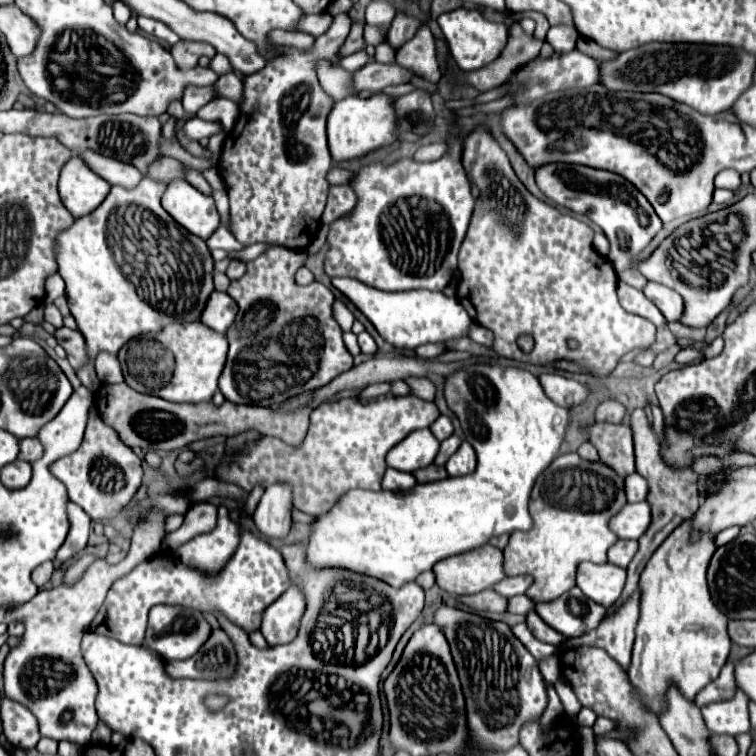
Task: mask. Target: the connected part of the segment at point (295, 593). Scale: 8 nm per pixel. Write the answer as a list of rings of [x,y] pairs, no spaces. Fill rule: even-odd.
[[[292,583],[290,589],[286,589],[280,595],[280,599],[276,599],[264,611],[264,621],[260,631],[266,637],[270,647],[290,643],[298,635],[298,625],[300,625],[304,609],[306,609],[304,593],[300,585]]]

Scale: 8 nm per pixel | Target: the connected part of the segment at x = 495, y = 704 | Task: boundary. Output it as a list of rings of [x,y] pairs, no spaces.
[[[440,607],[434,623],[444,631],[466,697],[466,717],[470,745],[476,751],[506,751],[518,745],[518,733],[526,721],[536,721],[546,705],[546,683],[536,659],[500,621],[484,619],[476,613],[454,607]]]

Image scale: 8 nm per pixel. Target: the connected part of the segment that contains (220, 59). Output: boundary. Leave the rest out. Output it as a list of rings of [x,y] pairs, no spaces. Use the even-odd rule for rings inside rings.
[[[220,53],[210,61],[208,67],[210,67],[214,73],[218,73],[218,75],[224,75],[224,73],[232,71],[232,67],[228,65],[228,61],[224,61],[224,55],[220,55]]]

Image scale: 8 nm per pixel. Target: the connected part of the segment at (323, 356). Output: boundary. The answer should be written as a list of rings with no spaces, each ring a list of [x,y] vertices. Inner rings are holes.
[[[268,247],[260,257],[248,263],[248,269],[240,279],[230,281],[230,289],[226,293],[238,303],[238,313],[234,325],[226,331],[230,349],[224,371],[218,381],[218,387],[228,401],[240,405],[260,405],[276,409],[282,401],[300,395],[304,391],[314,391],[330,383],[334,377],[338,377],[340,373],[344,373],[354,365],[352,355],[344,347],[342,329],[332,317],[332,301],[334,301],[332,291],[318,281],[310,283],[308,287],[300,287],[294,281],[294,273],[298,271],[300,265],[306,263],[306,259],[308,253],[290,251],[284,247]],[[284,353],[290,355],[290,361],[296,367],[284,367]]]

